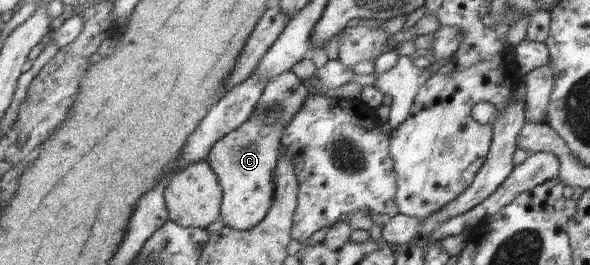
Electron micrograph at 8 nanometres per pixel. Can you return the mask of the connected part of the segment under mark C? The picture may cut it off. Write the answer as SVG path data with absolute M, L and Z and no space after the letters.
M294 72L272 78L264 89L252 118L238 130L219 140L207 160L223 186L221 217L225 225L240 231L252 230L271 211L275 202L275 174L283 149L283 136L292 118L300 112L310 96L310 86Z

